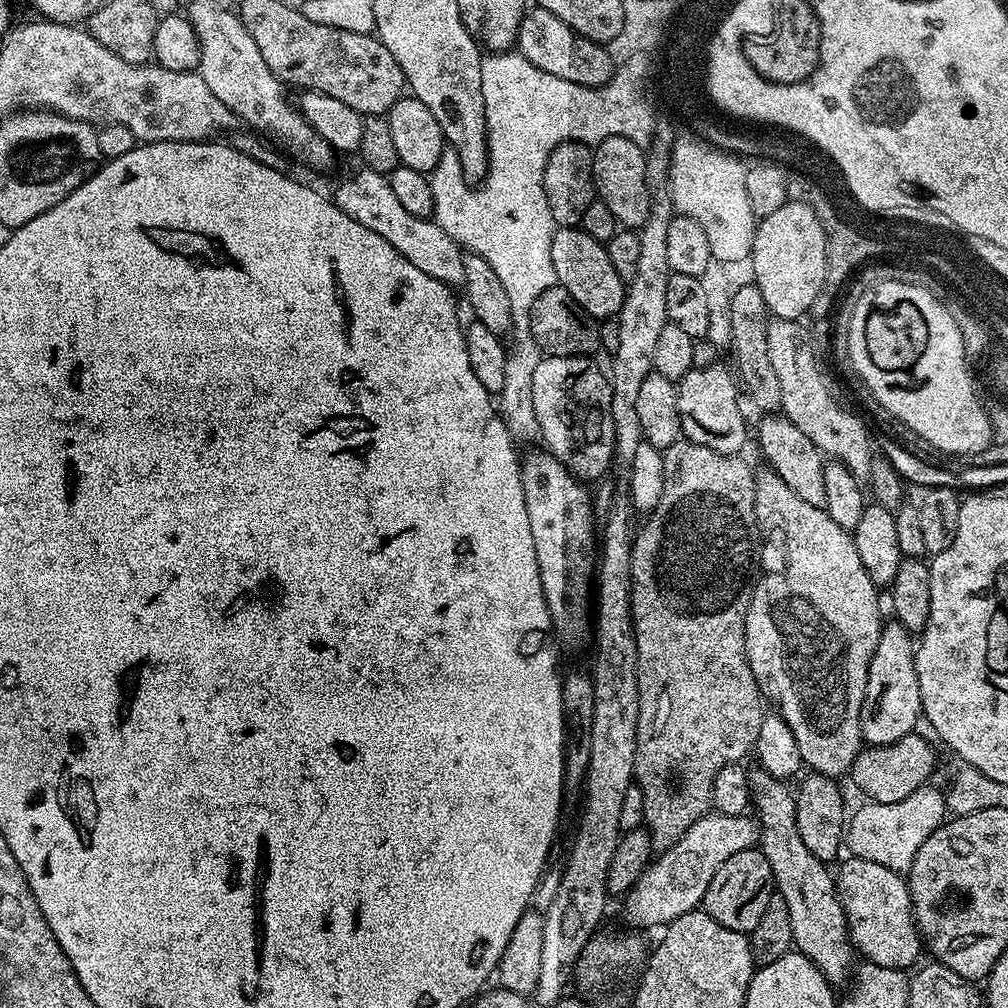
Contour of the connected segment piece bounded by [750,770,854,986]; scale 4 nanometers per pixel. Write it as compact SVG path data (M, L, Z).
M757 772L750 783L758 817L758 848L770 862L775 891L786 902L786 910L790 910L795 951L810 958L810 962L822 970L829 984L839 986L844 979L844 983L849 979L854 949L848 937L848 919L840 897L836 895L833 873L828 873L829 865L825 861L806 850L806 842L802 842L802 834L798 834L795 795L791 791L788 793L784 789L787 787L767 772Z

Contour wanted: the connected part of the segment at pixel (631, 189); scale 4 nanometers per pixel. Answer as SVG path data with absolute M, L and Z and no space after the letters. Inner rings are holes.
M621 136L606 138L600 144L595 145L592 154L592 182L596 185L596 196L602 202L606 202L606 206L610 206L610 211L617 222L628 230L640 229L650 214L652 195L648 189L648 179L646 178L647 165L645 149L639 144L630 142L630 138Z

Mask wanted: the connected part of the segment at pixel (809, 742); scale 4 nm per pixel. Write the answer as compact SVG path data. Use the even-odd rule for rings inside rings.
M764 466L756 472L756 523L761 533L772 532L772 540L776 544L784 543L784 569L759 581L752 594L750 610L746 614L746 654L750 662L750 670L754 670L754 678L760 687L760 694L765 701L776 703L775 711L784 719L786 726L794 730L794 739L798 741L798 750L802 754L805 765L817 776L833 778L847 777L852 771L852 763L862 747L860 734L860 715L862 702L866 698L866 682L870 674L870 662L874 658L874 650L878 646L882 619L880 620L880 600L876 597L878 586L866 574L866 566L862 566L862 558L858 558L858 546L852 541L852 532L838 526L830 514L818 506L810 506L803 498L798 498L790 486L771 468Z

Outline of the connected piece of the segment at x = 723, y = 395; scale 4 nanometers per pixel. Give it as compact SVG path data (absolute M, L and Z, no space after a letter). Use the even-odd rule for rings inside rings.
M724 362L692 368L679 380L676 393L681 433L698 446L710 446L710 450L718 450L718 454L734 456L745 451L744 443L750 440L750 428L748 432L744 412L740 409L742 392L737 377L729 365L728 368Z

